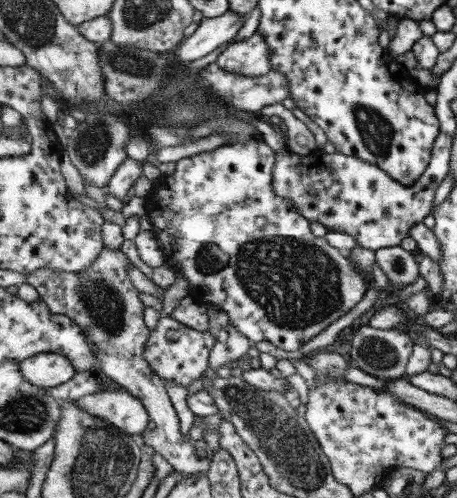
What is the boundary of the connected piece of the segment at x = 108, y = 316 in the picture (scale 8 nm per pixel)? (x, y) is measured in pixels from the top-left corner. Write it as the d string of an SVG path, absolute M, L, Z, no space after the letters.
M105 248L97 261L85 271L73 273L44 267L33 273L25 273L26 283L38 291L40 299L48 303L53 313L68 315L77 320L92 339L99 371L127 388L133 396L141 398L147 405L147 412L156 426L154 430L140 435L138 439L143 439L141 444L152 447L155 453L159 453L173 466L180 477L198 475L210 470L214 458L213 449L203 438L185 441L181 433L181 421L165 389L165 381L151 368L147 351L152 329L144 318L147 306L143 305L139 291L129 279L127 262L127 255L119 248Z

